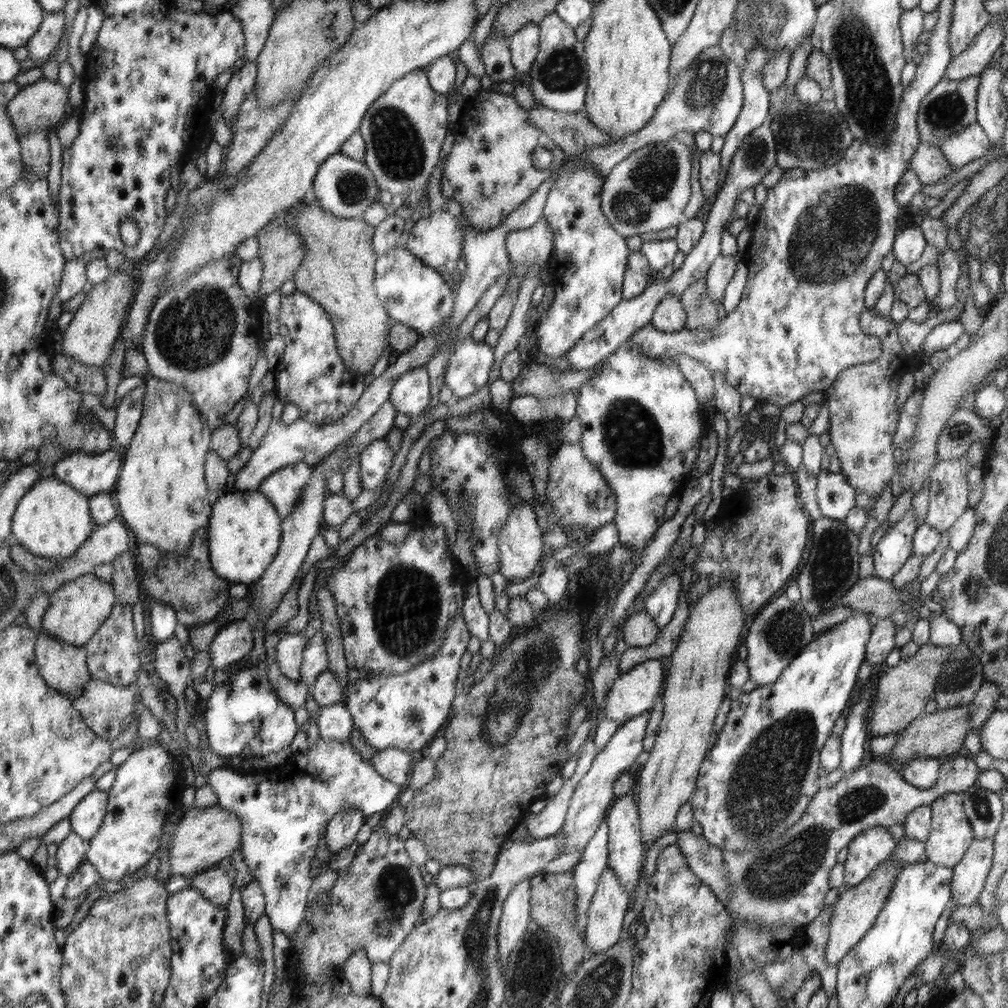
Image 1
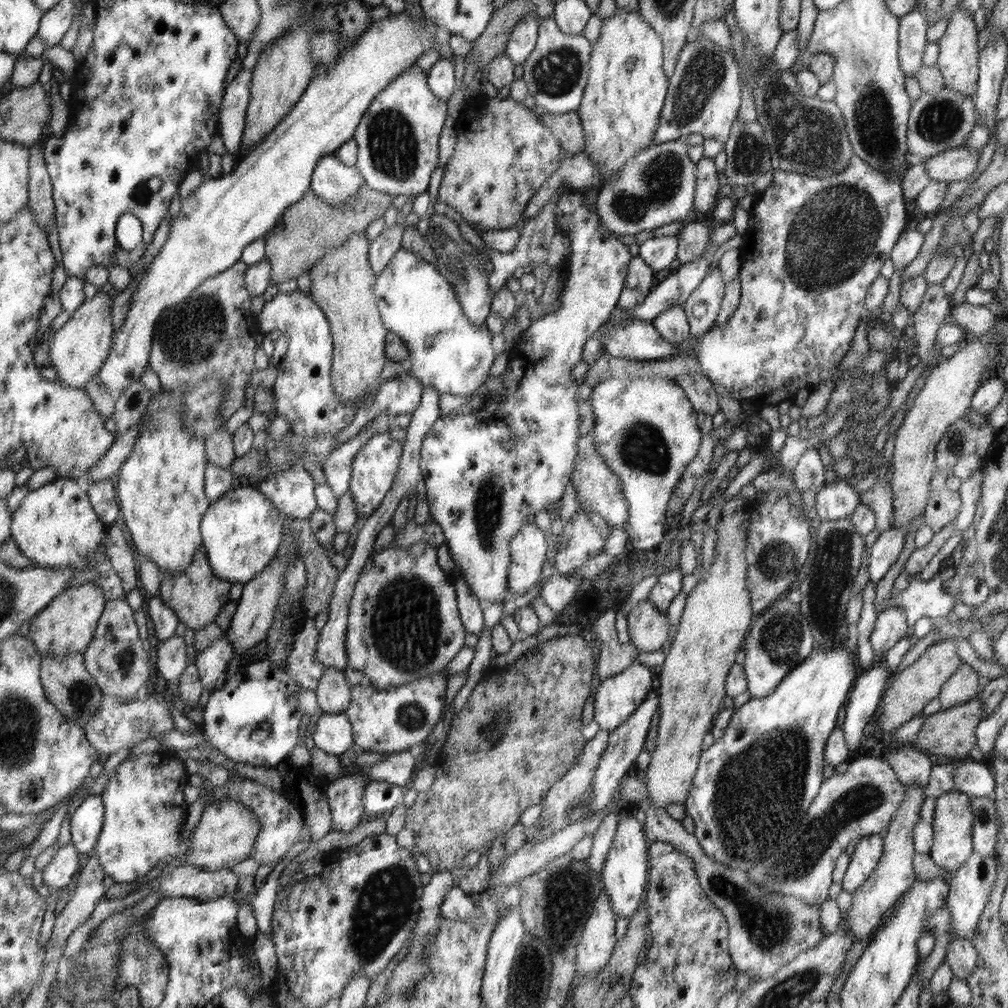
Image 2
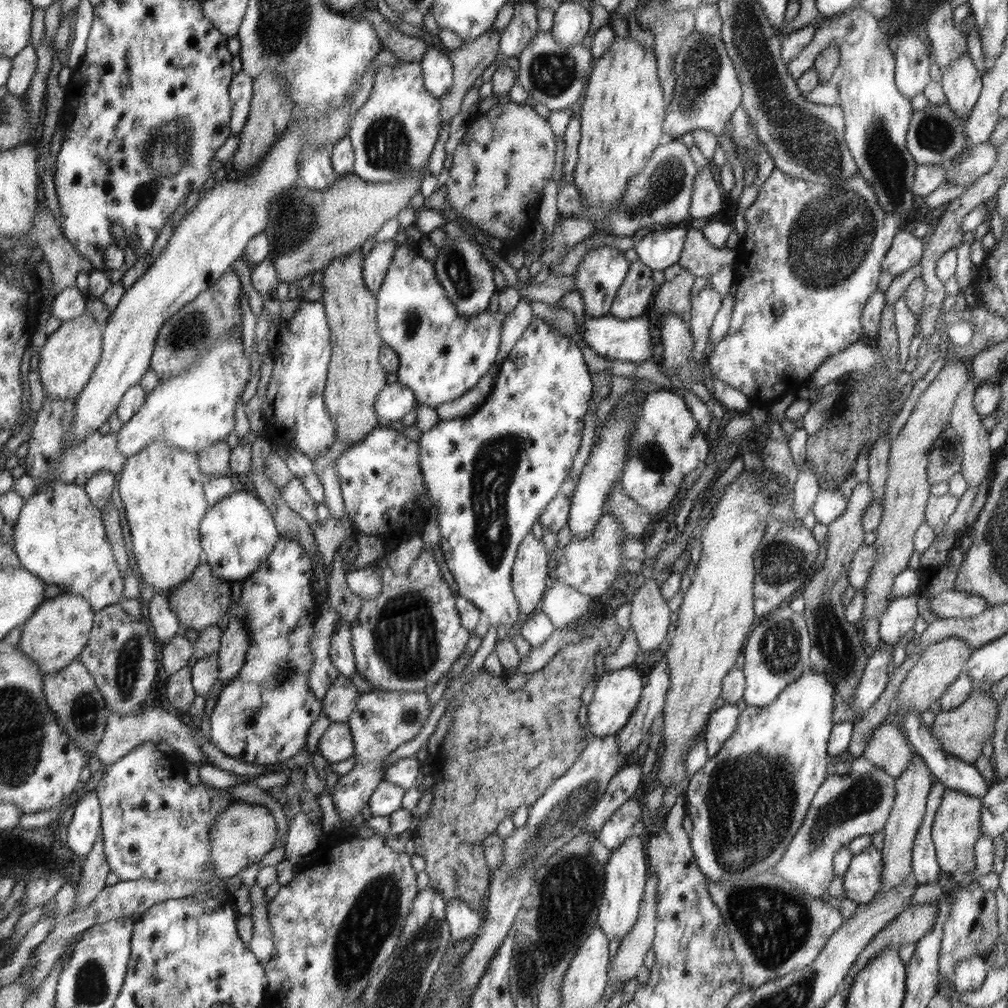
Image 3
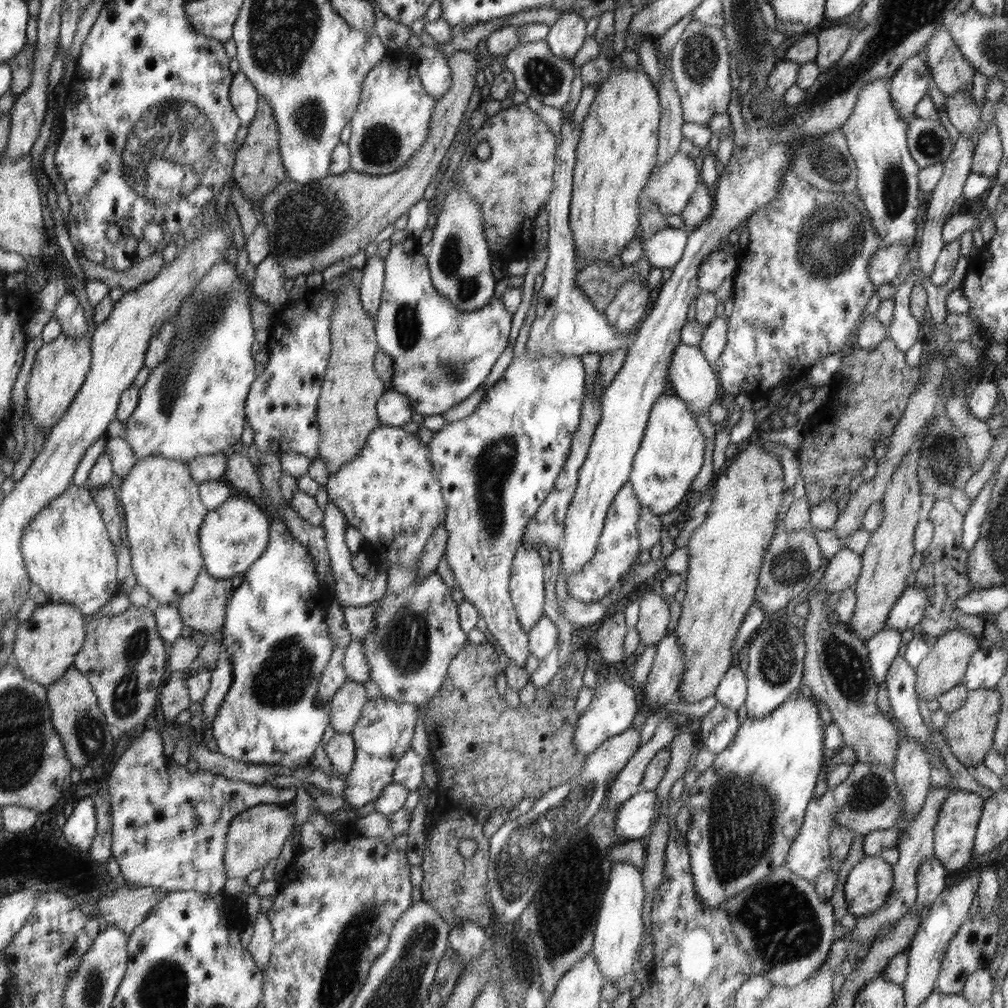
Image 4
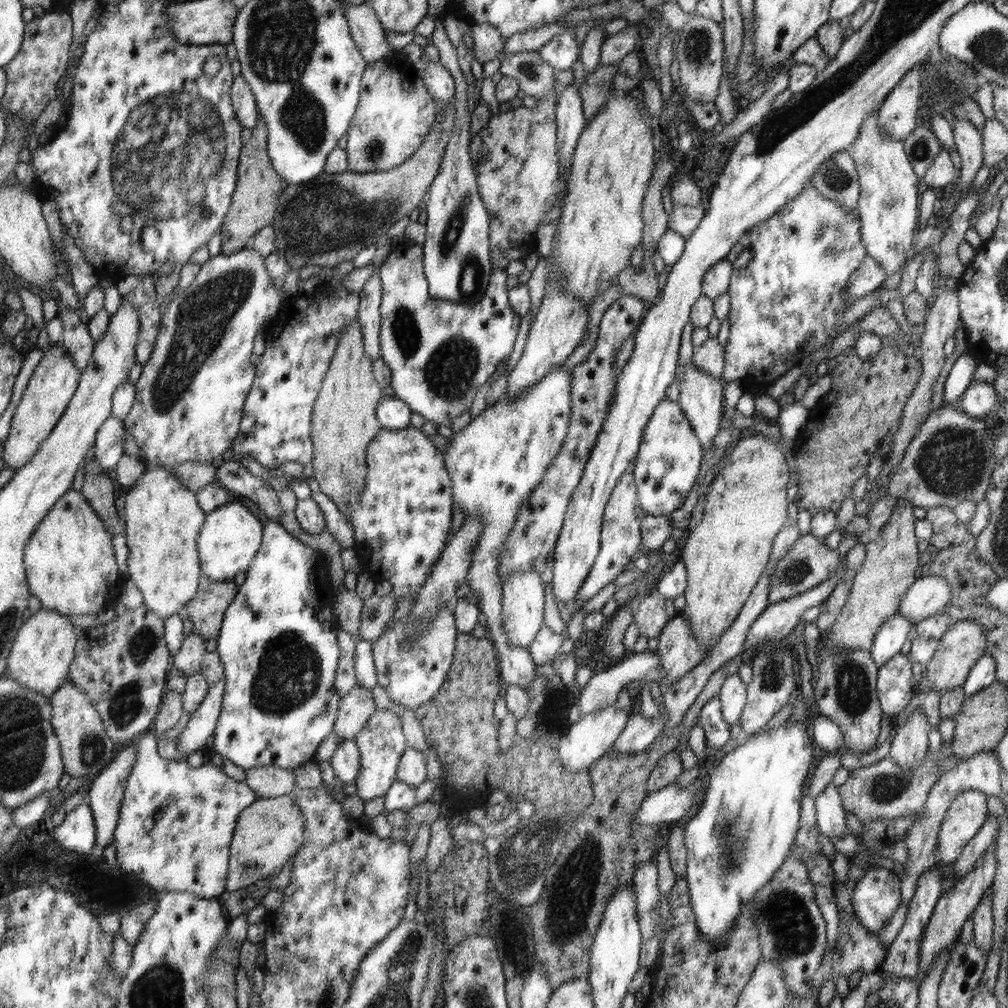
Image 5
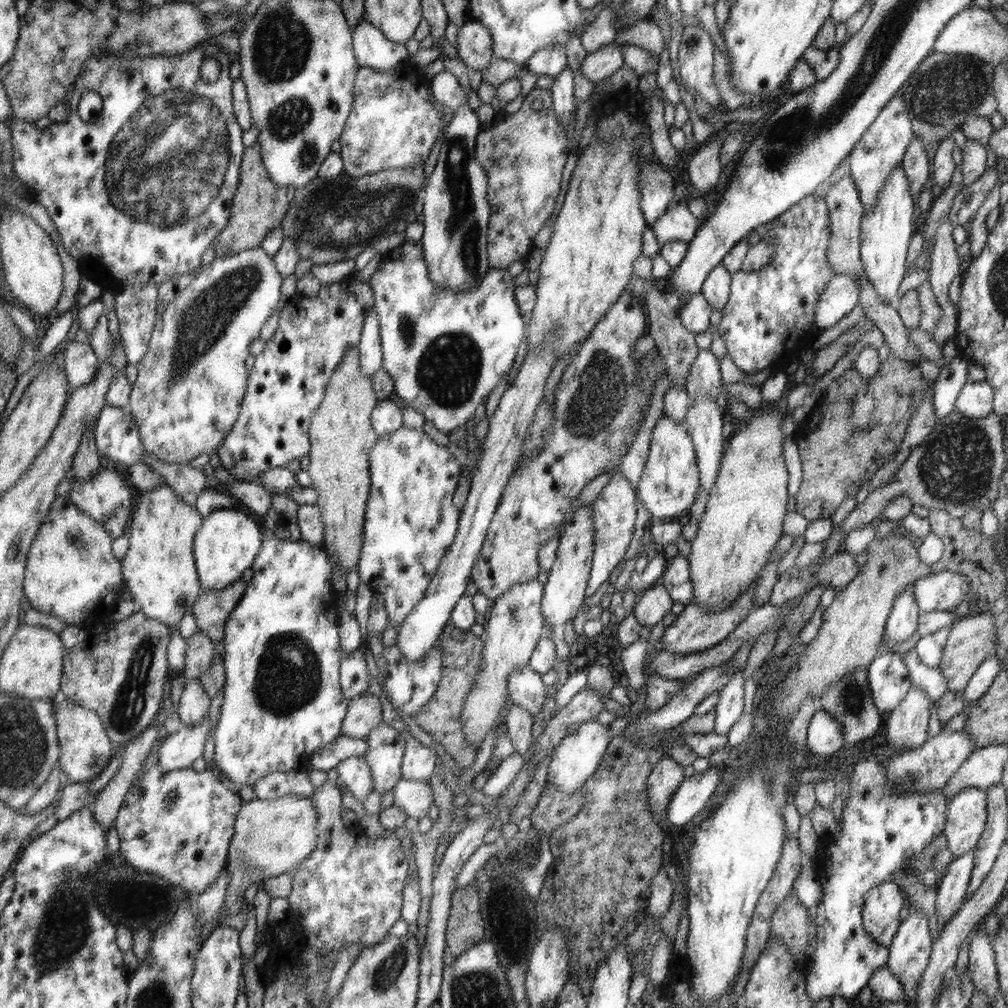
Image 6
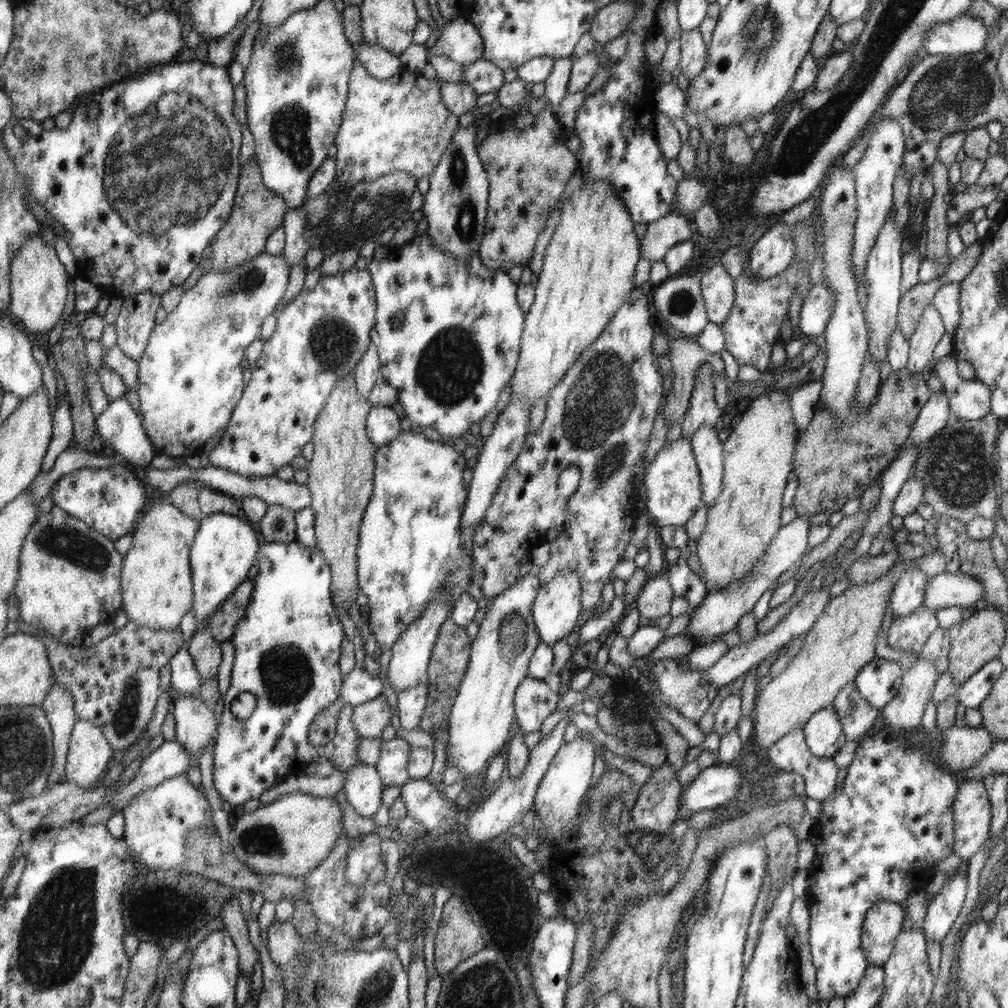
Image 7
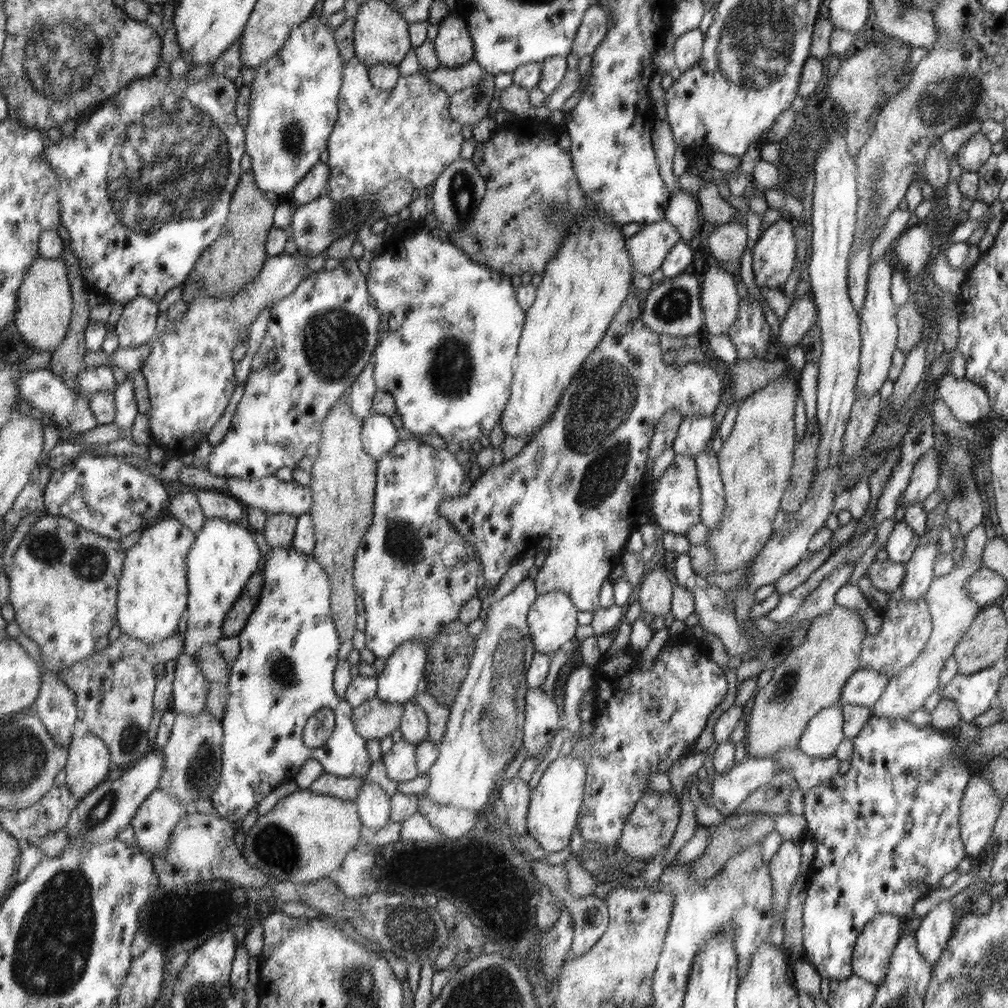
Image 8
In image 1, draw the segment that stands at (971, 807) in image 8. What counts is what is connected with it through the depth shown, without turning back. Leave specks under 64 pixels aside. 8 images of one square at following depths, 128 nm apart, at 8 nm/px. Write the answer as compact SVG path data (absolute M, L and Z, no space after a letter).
M948 793L932 801L932 829L925 840L925 852L928 861L937 863L939 867L952 868L962 860L964 853L974 840L972 825L966 816L961 793Z

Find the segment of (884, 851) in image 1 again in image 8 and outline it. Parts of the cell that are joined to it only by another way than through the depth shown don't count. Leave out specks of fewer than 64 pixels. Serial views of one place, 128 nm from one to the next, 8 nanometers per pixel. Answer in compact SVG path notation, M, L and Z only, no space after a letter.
M882 914L869 922L853 948L853 974L881 984L888 976L889 963L899 945L901 918Z

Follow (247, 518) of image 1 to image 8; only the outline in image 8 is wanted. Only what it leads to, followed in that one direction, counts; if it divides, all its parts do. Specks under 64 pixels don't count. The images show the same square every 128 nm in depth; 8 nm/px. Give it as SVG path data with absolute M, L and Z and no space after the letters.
M207 519L198 534L198 542L194 542L194 550L190 551L190 610L186 610L187 628L183 632L185 638L185 653L195 656L202 648L225 636L224 626L226 616L236 604L248 584L250 576L258 570L260 548L254 542L254 534L244 528L244 525L230 524L224 519Z

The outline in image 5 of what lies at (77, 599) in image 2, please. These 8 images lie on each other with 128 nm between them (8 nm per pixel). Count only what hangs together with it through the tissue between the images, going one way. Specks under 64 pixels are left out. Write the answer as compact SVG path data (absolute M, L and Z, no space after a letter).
M41 608L18 630L17 641L10 653L6 677L13 678L26 689L49 697L68 680L79 636L76 627L70 622L69 615Z

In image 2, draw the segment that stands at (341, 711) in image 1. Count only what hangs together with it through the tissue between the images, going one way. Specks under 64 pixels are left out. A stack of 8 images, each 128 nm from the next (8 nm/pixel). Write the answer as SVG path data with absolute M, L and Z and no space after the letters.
M322 712L313 732L316 747L324 752L341 755L354 746L350 719L346 713L328 714Z

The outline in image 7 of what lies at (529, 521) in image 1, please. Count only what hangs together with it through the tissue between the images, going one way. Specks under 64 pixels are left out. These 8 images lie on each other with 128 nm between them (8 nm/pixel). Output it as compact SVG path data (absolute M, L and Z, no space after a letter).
M528 573L524 577L520 577L518 582L514 586L510 586L508 590L505 590L504 593L500 596L492 597L486 608L486 616L482 620L482 623L479 624L479 632L473 640L472 655L469 657L469 668L468 673L465 675L464 681L461 683L460 692L456 696L454 701L452 713L450 716L449 722L449 741L445 743L446 751L446 768L450 765L455 765L458 767L459 771L464 773L467 777L474 777L475 774L482 774L486 772L486 768L496 756L502 755L502 749L508 748L510 744L510 739L512 739L512 733L515 730L515 724L517 722L517 706L516 706L516 696L517 689L520 688L524 679L529 675L529 662L533 658L533 654L537 650L538 644L540 644L541 635L538 634L537 625L533 619L533 605L536 604L536 594L538 594L538 588L540 588L540 582L538 582L538 576Z

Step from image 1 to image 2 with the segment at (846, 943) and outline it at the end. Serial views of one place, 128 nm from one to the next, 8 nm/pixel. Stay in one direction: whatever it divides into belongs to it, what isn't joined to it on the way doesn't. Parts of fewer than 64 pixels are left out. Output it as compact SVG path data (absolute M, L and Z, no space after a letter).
M918 784L906 785L905 800L902 801L900 809L894 814L894 818L887 828L884 839L885 852L882 853L881 860L878 861L877 869L870 874L865 885L852 894L854 902L850 904L848 912L841 922L846 929L850 930L849 934L856 937L856 940L870 937L878 922L881 921L882 915L900 899L904 892L908 892L917 880L912 862L914 855L916 855L913 830L916 828L918 821L921 820L921 808L925 798L924 786L918 786Z

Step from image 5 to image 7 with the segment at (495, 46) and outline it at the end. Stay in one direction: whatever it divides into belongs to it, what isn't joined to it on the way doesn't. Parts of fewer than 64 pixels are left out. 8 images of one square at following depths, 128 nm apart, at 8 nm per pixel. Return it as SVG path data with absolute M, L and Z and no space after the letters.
M461 16L448 19L440 28L436 44L427 49L427 58L434 55L446 55L464 68L483 59L484 46L478 27Z

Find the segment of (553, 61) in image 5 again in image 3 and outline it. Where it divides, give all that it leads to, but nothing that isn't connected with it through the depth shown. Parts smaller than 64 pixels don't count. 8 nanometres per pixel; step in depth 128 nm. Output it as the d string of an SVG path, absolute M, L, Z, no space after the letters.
M564 1L554 12L554 40L563 48L581 44L590 28L590 12L582 4L574 1Z

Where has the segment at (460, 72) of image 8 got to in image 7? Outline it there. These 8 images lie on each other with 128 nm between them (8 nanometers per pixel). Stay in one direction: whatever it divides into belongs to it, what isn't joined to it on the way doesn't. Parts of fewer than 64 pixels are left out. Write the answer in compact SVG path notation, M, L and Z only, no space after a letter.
M481 59L475 64L463 67L464 80L460 82L473 86L482 99L489 99L504 84L504 70L496 64Z

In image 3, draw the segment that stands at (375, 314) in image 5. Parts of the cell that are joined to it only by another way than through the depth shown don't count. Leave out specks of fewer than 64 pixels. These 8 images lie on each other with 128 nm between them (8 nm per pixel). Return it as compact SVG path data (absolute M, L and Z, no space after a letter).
M392 239L374 244L366 254L364 262L364 279L366 286L374 294L380 290L386 271L390 266L392 256L398 244Z

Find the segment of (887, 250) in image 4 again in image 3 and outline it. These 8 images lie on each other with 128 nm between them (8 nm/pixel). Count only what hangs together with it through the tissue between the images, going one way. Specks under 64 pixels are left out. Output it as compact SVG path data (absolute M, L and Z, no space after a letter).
M900 230L897 236L894 237L892 248L886 253L884 264L882 265L882 272L889 272L892 276L902 274L910 267L919 266L924 250L924 242L921 238L916 237L912 230Z

